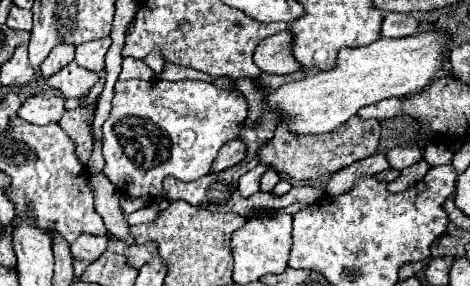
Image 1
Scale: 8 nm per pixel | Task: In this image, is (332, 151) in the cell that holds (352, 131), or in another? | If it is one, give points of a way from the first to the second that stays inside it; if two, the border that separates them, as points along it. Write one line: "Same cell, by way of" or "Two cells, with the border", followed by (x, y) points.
Same cell, by way of (347, 140), (342, 148)

